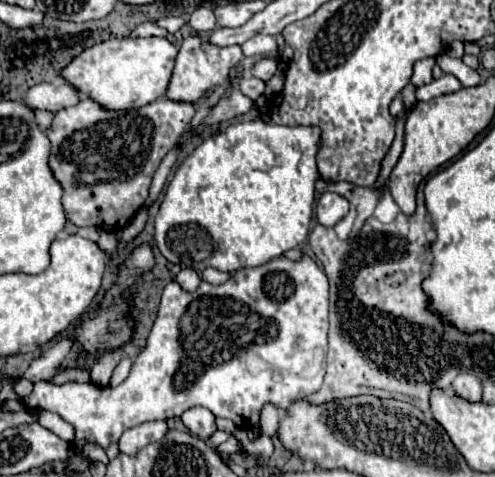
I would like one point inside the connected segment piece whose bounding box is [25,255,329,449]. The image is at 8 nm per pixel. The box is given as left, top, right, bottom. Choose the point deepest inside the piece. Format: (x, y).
(261, 337)

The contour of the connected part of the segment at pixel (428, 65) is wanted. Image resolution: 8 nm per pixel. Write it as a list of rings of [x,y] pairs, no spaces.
[[[427,57],[427,59],[421,59],[415,63],[413,67],[413,77],[411,77],[411,83],[415,87],[421,87],[425,83],[431,83],[433,77],[431,77],[431,69],[435,65],[435,57]]]

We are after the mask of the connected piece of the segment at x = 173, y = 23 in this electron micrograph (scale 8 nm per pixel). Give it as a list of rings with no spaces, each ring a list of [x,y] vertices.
[[[167,16],[155,22],[161,28],[166,29],[169,33],[174,34],[184,25],[185,21],[179,17]]]

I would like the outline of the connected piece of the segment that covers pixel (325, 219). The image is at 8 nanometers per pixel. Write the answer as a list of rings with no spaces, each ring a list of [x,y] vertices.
[[[323,193],[317,203],[317,219],[321,225],[333,227],[349,211],[349,201],[337,193]]]

